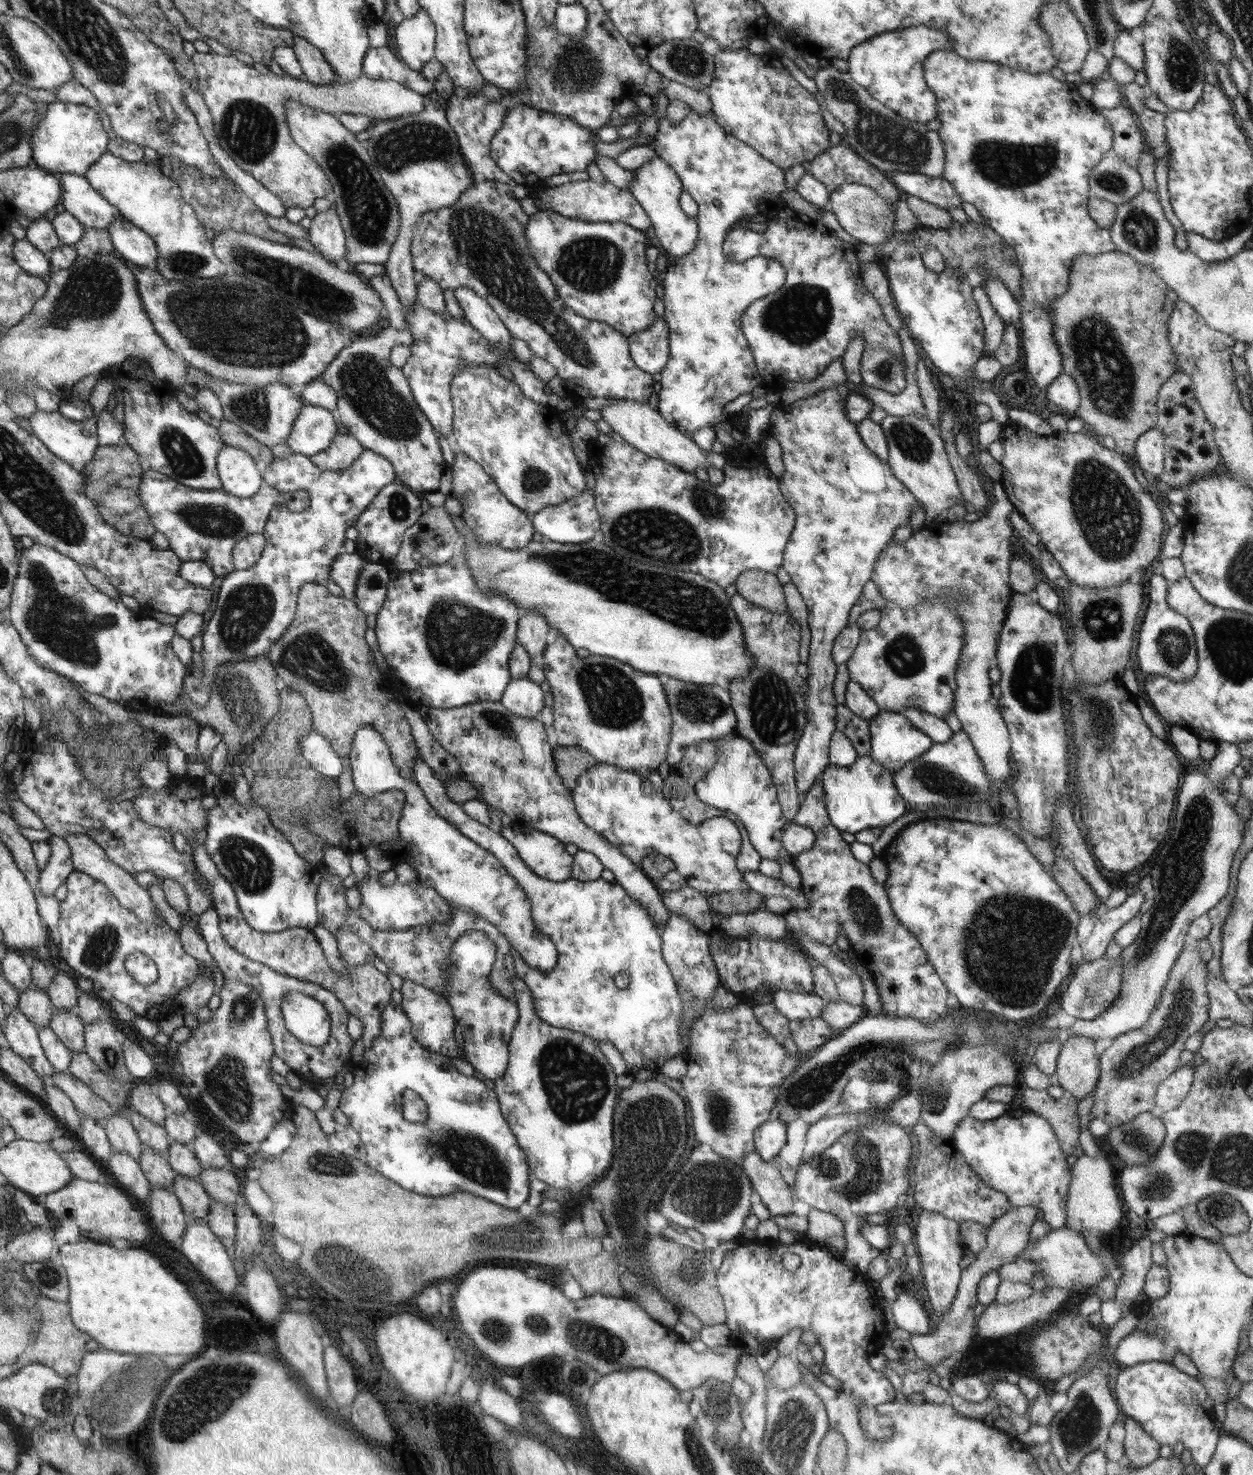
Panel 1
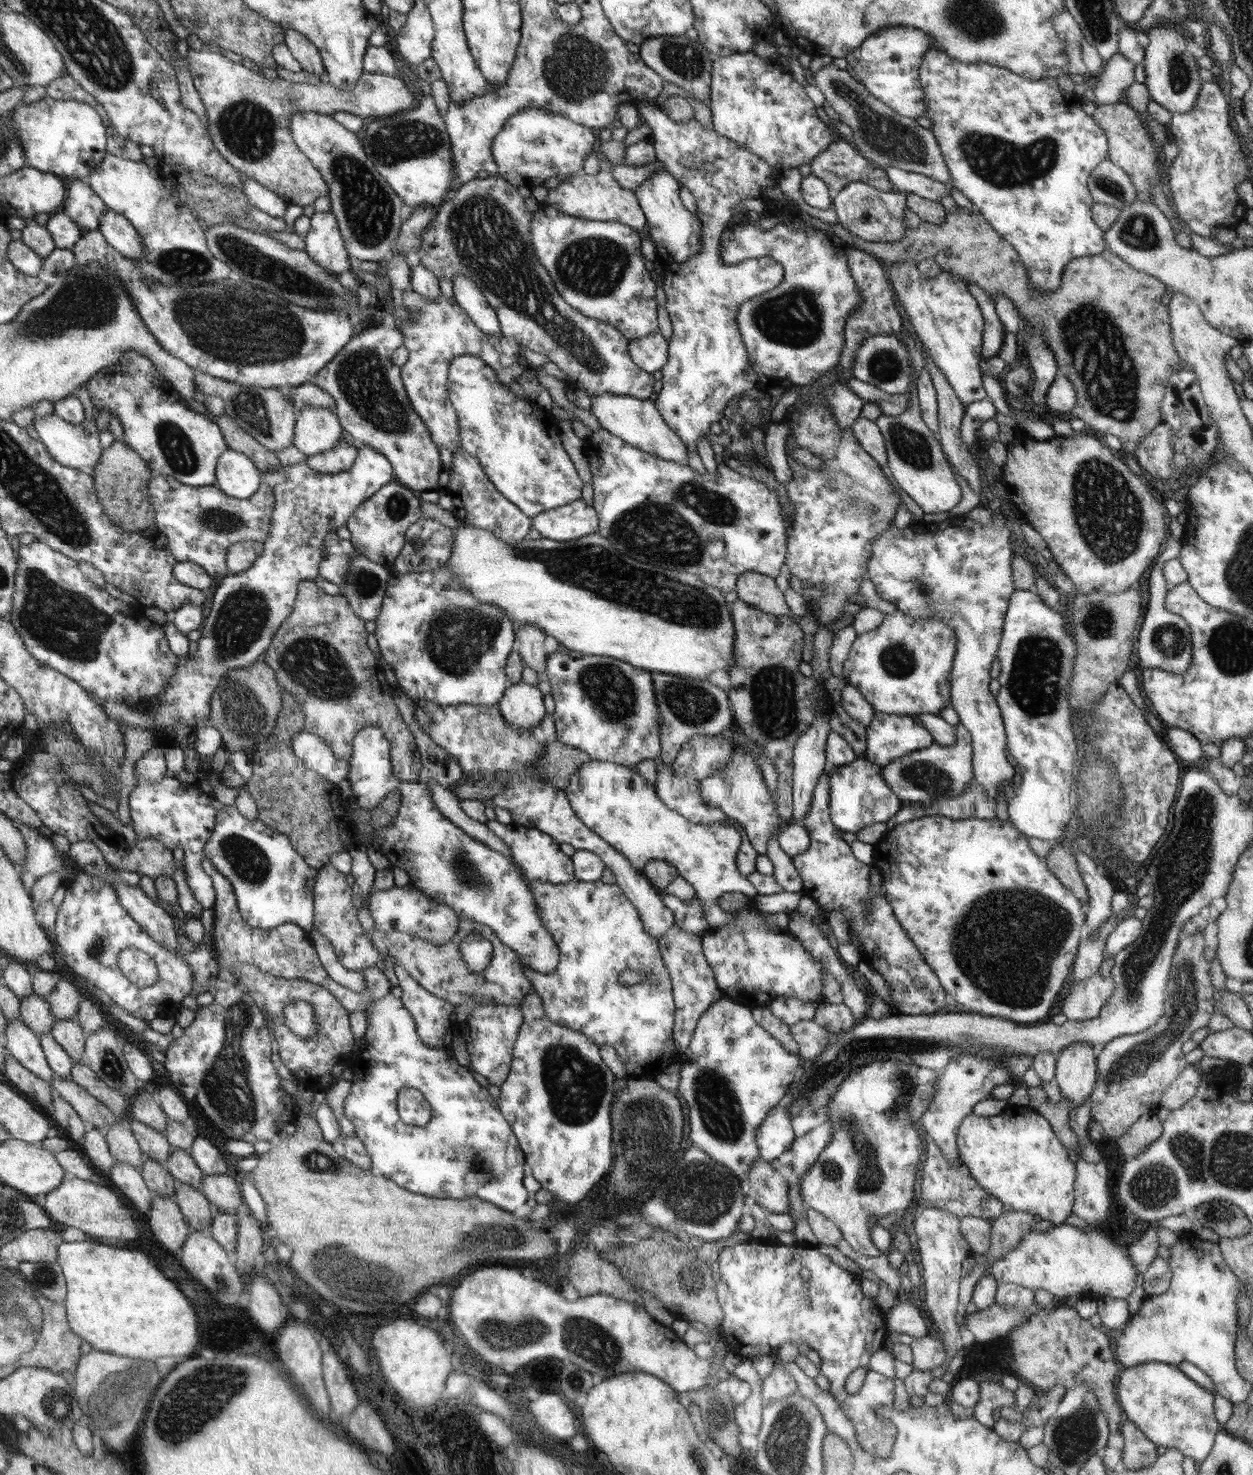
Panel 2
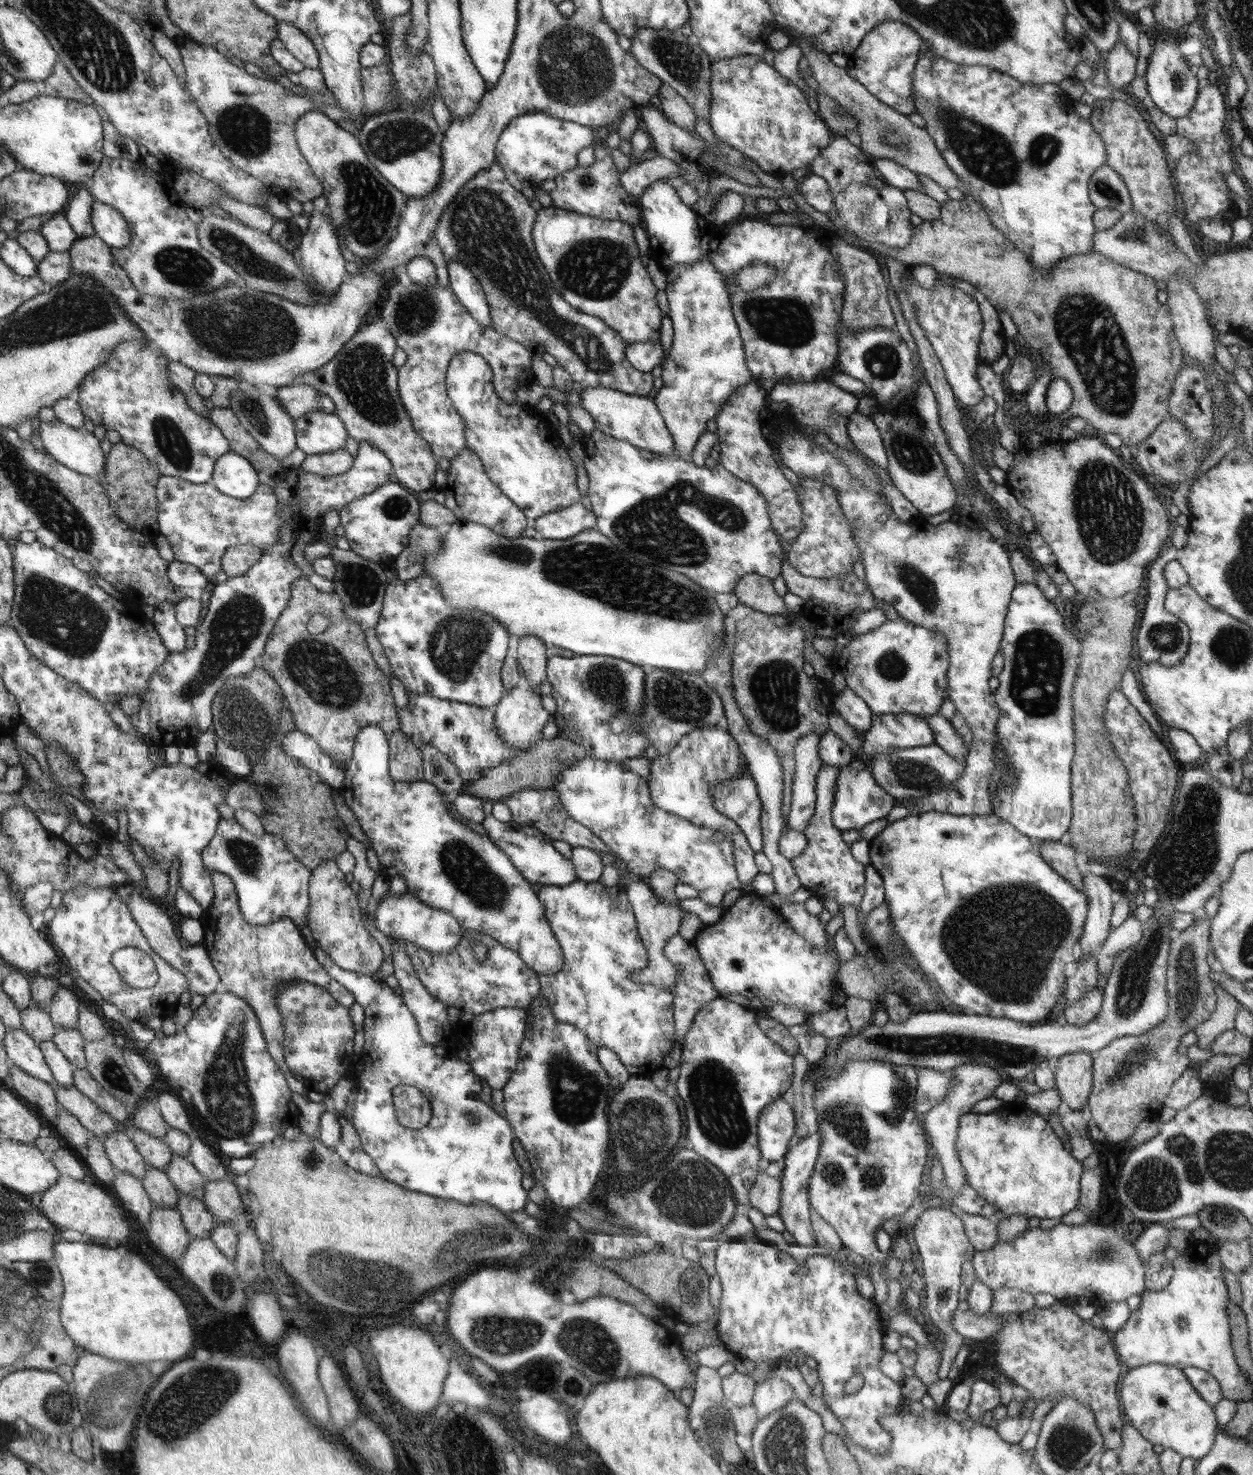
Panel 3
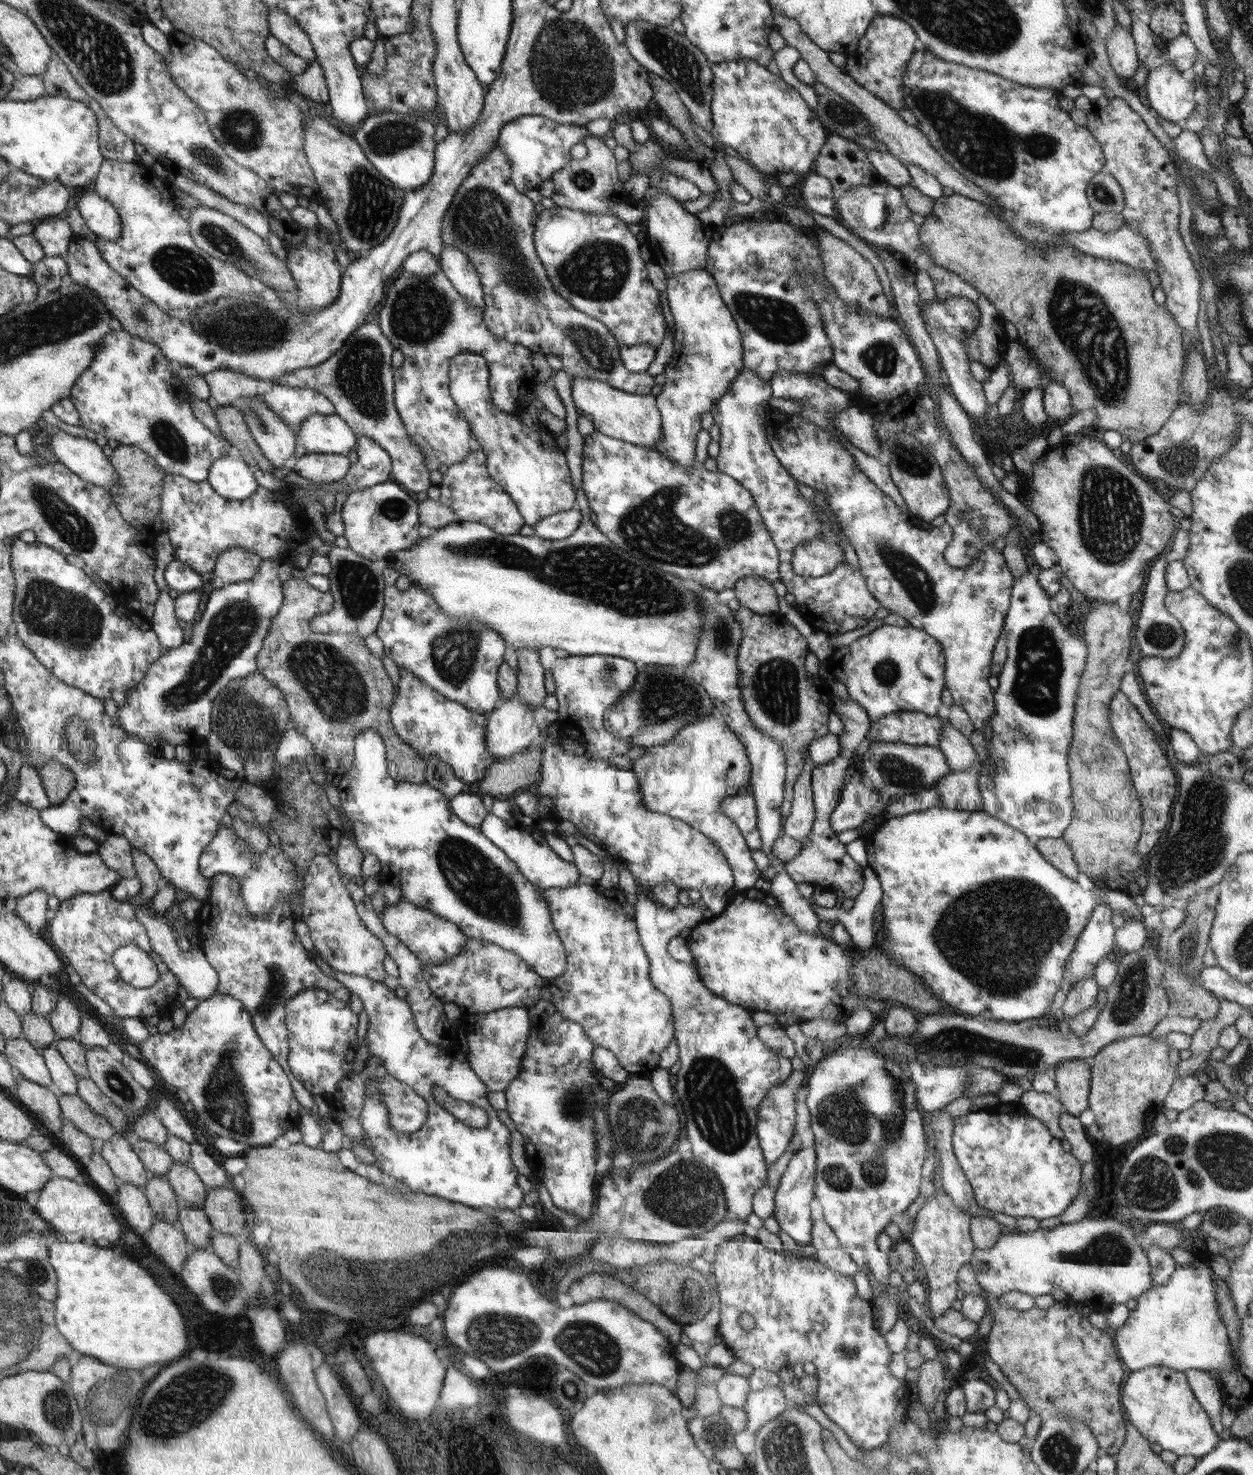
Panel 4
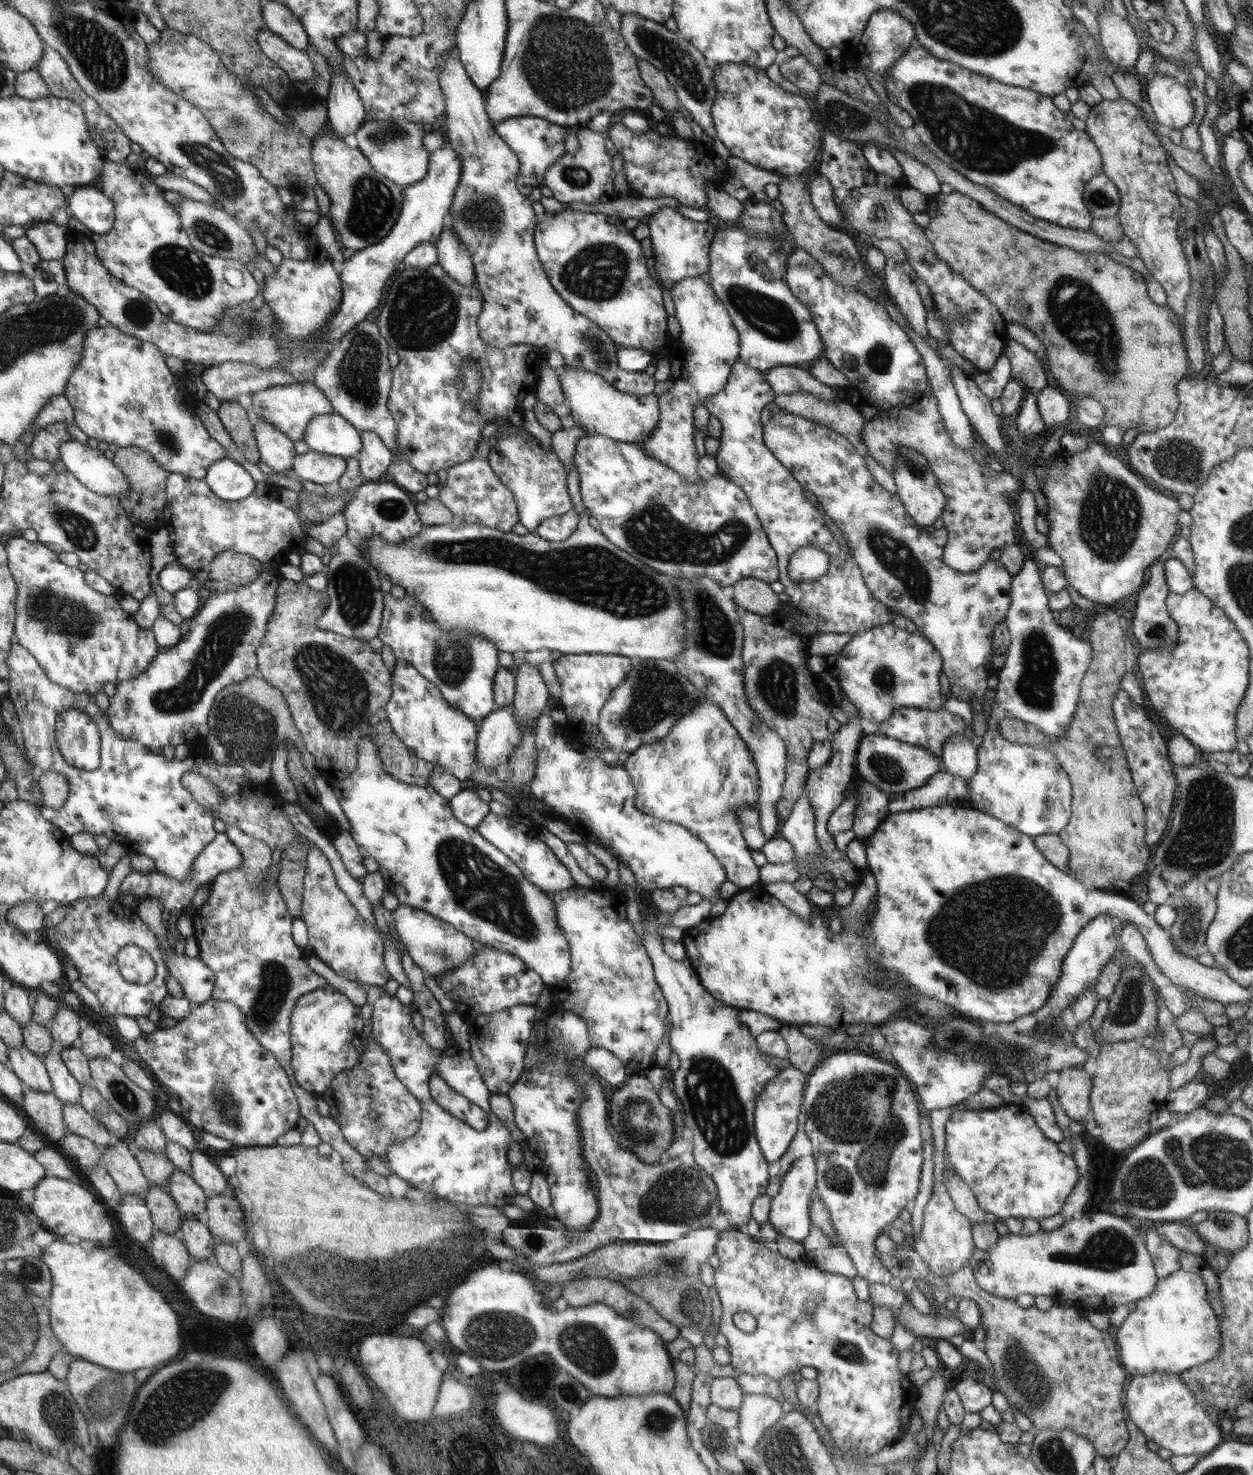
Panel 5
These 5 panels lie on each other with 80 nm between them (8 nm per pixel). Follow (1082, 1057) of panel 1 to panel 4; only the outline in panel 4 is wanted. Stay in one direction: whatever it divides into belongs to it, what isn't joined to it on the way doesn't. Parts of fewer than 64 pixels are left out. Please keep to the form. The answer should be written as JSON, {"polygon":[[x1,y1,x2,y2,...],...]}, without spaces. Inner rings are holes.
{"polygon":[[1088,1059,1065,1060,1057,1065,1056,1083,1059,1101,1065,1106,1068,1114,1079,1117,1089,1108,1091,1088,1091,1063]]}

